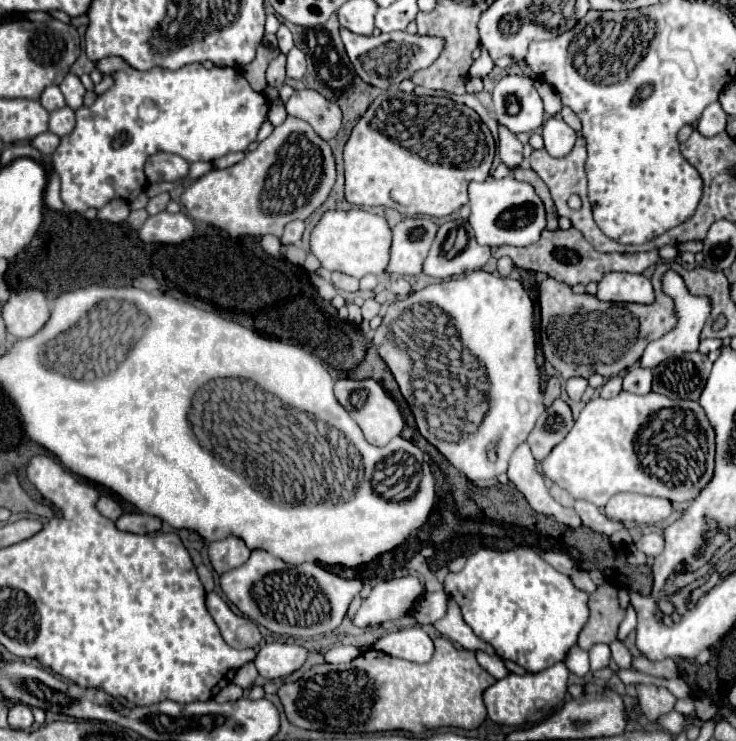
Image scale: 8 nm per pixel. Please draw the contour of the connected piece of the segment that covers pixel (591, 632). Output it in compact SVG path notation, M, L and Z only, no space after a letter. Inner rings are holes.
M608 581L598 587L596 593L590 595L590 619L584 625L578 645L582 649L590 649L596 643L610 645L616 639L618 627L626 615L626 609L618 603L618 589Z

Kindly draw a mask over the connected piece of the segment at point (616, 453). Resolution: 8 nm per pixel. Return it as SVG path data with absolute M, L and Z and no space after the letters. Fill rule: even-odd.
M626 391L612 399L596 397L586 403L570 433L544 459L542 471L574 499L590 501L600 509L620 491L668 497L670 501L690 501L712 477L714 429L698 401L672 401L658 393L632 395ZM686 459L688 479L682 479L682 475L680 479L670 477L670 467L678 465L674 475L682 473Z

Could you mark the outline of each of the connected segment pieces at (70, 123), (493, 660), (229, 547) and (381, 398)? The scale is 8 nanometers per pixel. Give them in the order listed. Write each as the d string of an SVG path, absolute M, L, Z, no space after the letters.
M62 107L50 113L50 133L64 137L74 129L74 111L70 107Z
M478 651L478 653L476 653L476 659L478 659L478 663L480 663L494 679L504 679L504 675L510 673L510 671L506 669L504 661L502 661L498 655L488 655L488 653Z
M228 537L222 541L210 543L208 553L210 553L210 563L218 575L224 575L224 573L244 565L250 557L250 551L244 545L244 541L236 539L236 537Z
M338 379L334 385L334 393L338 397L338 401L346 407L346 411L352 415L352 419L360 425L360 429L364 431L364 437L372 443L372 445L386 445L392 437L400 435L400 431L404 429L404 417L396 405L396 401L388 395L388 391L374 379Z

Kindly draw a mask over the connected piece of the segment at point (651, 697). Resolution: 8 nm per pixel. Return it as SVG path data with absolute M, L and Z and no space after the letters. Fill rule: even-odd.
M636 685L638 697L640 697L640 709L646 715L650 723L658 723L660 715L666 715L674 709L676 697L664 689L664 687L654 687L654 685Z

